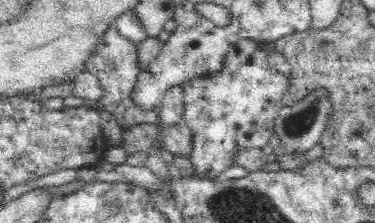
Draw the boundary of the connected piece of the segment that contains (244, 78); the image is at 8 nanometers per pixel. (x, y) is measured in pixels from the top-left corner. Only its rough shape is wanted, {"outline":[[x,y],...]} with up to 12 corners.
{"outline":[[263,43],[231,44],[181,87],[189,157],[221,179],[274,135],[289,80]]}

